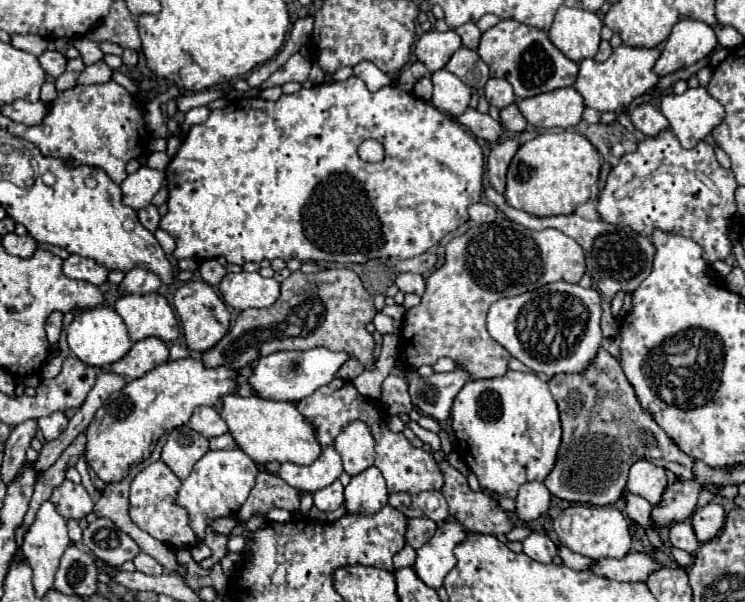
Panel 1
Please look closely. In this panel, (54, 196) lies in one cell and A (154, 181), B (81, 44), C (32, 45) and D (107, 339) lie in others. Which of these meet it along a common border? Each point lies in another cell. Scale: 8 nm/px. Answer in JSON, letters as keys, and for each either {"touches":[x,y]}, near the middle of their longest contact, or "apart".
{"A":{"touches":[122,199]},"B":"apart","C":"apart","D":"apart"}

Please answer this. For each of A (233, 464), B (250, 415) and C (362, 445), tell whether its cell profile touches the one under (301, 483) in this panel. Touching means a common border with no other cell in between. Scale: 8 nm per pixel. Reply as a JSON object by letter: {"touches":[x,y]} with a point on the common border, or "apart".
{"A":"apart","B":{"touches":[304,465]},"C":{"touches":[340,457]}}

